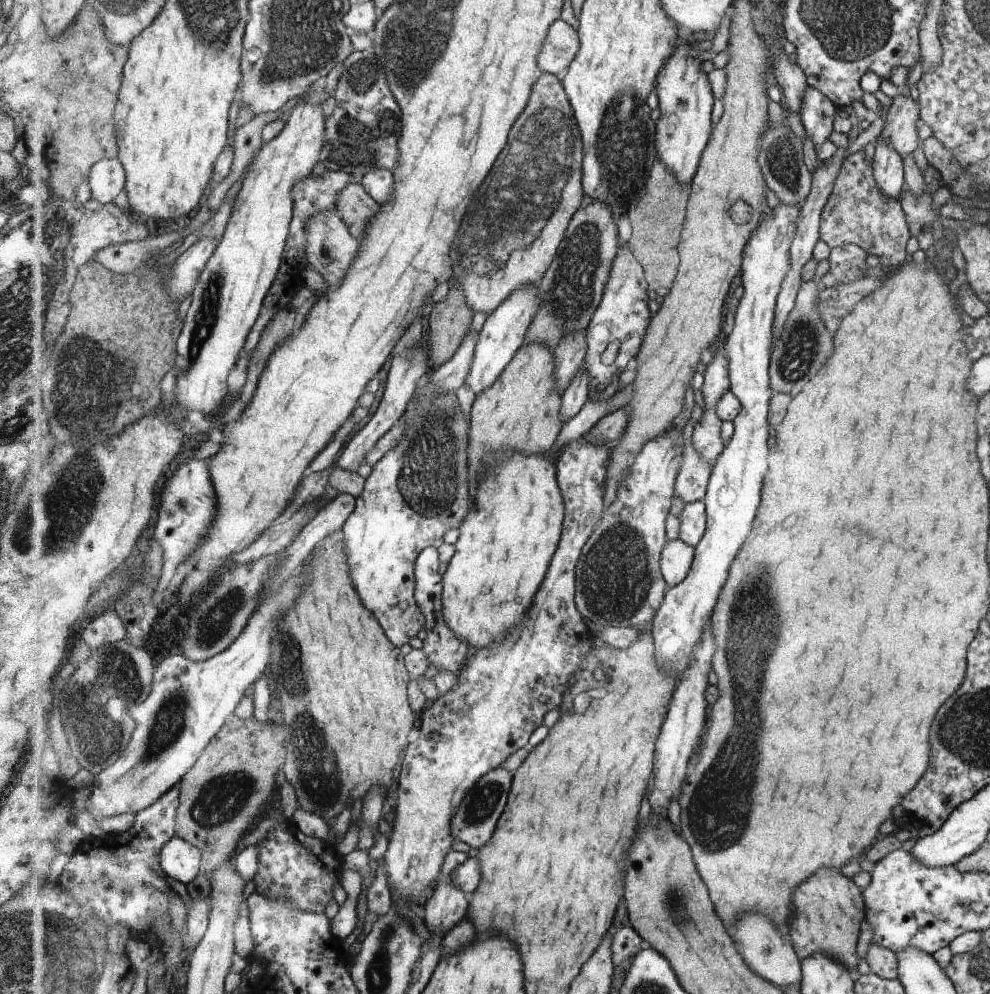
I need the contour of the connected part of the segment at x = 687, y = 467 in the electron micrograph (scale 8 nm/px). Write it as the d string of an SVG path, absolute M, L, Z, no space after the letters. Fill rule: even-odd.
M690 416L682 428L683 448L681 468L675 478L676 496L684 503L696 502L706 498L708 485L714 466L705 462L692 443L693 422Z

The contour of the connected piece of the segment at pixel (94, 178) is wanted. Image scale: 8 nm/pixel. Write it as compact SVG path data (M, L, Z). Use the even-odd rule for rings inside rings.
M119 158L102 159L93 166L93 174L90 175L92 198L104 204L113 202L113 198L117 198L126 188L126 182L125 168Z

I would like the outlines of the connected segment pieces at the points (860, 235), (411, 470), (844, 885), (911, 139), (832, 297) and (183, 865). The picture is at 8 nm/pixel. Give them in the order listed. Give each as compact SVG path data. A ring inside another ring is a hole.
M863 149L849 155L843 162L833 193L822 215L820 236L832 248L857 244L869 255L879 257L883 267L904 265L908 259L905 246L910 233L899 201L887 198L877 188L874 160L865 156Z
M433 370L425 376L422 381L413 402L409 404L409 410L405 414L405 437L404 440L394 449L391 450L375 467L372 471L364 486L363 492L357 497L357 506L355 506L355 512L345 522L342 530L345 532L345 544L347 544L347 550L349 550L349 566L352 567L352 578L355 580L357 592L359 592L361 601L368 607L369 610L377 616L377 620L381 626L384 627L385 634L388 635L389 640L397 647L405 646L411 642L411 638L417 637L419 630L426 626L426 619L424 611L421 610L420 604L417 603L416 590L417 590L417 578L416 578L416 563L420 558L420 555L424 553L429 547L443 546L443 536L451 528L459 529L459 524L464 522L464 519L468 516L472 508L472 487L471 476L469 476L468 470L468 447L469 447L469 432L470 432L470 415L465 416L461 413L461 406L457 402L457 396L453 393L441 393L436 390L434 383L432 382Z
M819 870L809 882L799 886L799 896L795 896L796 910L793 914L792 927L788 930L795 952L799 959L813 957L813 954L827 954L840 967L847 968L858 977L860 958L857 946L861 931L866 926L866 907L863 889L859 888L852 878L847 878L839 870ZM801 898L801 904L797 904Z
M897 94L887 109L880 136L887 138L900 156L910 154L917 148L918 137L915 123L919 106L909 94Z
M867 276L851 284L821 290L819 314L825 316L827 328L831 328L836 334L848 312L853 310L863 298L867 298L871 292L876 292L879 286L881 286L881 280Z
M173 838L160 854L162 870L181 888L193 882L201 870L201 850L181 838Z

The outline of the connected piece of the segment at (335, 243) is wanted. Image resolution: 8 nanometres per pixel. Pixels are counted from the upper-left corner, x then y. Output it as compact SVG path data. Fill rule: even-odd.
M337 210L317 212L308 223L306 254L310 265L314 267L332 288L339 288L348 274L353 260L359 254L361 241L349 231L344 219Z

